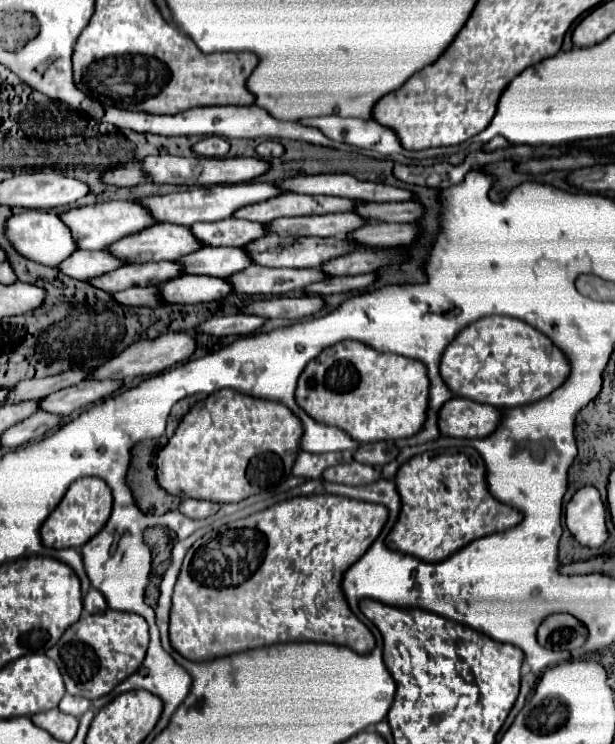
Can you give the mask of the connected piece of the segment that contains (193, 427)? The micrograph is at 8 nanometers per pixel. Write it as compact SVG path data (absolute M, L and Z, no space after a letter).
M223 389L195 403L181 419L173 437L157 455L157 481L167 493L183 499L193 497L207 499L213 503L237 503L255 493L273 489L275 485L291 477L291 467L299 453L301 435L301 421L293 417L293 413L285 405L243 395L233 389Z

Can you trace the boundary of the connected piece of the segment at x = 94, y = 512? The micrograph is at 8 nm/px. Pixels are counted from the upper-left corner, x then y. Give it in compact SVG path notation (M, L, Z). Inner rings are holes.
M97 477L77 479L67 489L61 503L55 507L55 511L41 525L39 533L41 533L43 545L53 547L53 549L85 545L93 535L97 535L103 529L105 521L111 515L111 507L113 507L113 497L111 497L111 489L107 487L105 481L101 481Z

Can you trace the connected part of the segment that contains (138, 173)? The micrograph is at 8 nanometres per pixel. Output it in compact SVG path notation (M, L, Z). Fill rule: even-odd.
M113 169L113 171L107 171L103 177L101 177L103 183L107 185L115 185L115 187L135 187L143 181L147 181L145 173L141 169Z

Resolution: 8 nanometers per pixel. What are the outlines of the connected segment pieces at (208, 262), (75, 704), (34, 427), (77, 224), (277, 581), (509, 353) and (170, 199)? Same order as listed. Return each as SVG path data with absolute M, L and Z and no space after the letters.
M201 247L197 253L189 253L189 257L177 259L179 265L185 265L185 273L189 275L209 275L209 277L229 277L251 265L245 249L229 249L229 247Z
M65 695L59 703L59 709L63 713L75 715L75 717L81 717L89 707L91 707L91 701L85 697L77 697L77 695Z
M37 411L37 413L33 413L33 417L27 417L25 421L9 427L1 435L1 445L9 447L9 449L15 449L15 447L21 447L25 443L39 441L47 431L57 427L59 421L61 421L59 415Z
M105 201L105 203L97 203L97 205L77 207L77 209L69 209L69 211L61 213L59 217L61 217L61 221L65 221L69 231L73 233L73 239L77 241L77 249L91 249L91 251L105 249L111 243L119 241L121 237L133 235L145 227L155 225L155 219L149 215L149 211L131 201Z
M305 495L305 497L291 497L285 499L281 503L275 503L259 513L253 513L245 519L237 519L227 523L221 529L209 531L205 533L201 539L197 539L185 559L183 559L183 567L175 585L175 593L173 593L173 607L171 607L171 623L169 623L169 637L171 637L171 645L177 653L193 659L193 661L205 661L205 659L217 659L221 655L229 655L229 653L237 653L237 651L245 651L245 649L253 649L253 647L261 647L261 645L269 645L269 643L281 643L281 641L329 641L329 643L337 643L337 645L345 645L357 653L369 653L375 645L373 633L367 629L367 625L363 625L347 607L347 601L343 597L341 591L341 579L343 573L369 549L369 545L377 539L377 535L381 533L383 525L387 523L387 509L383 505L377 503L367 503L367 501L357 501L357 499L349 499L349 497L339 497L339 495Z
M491 315L467 325L449 343L441 355L439 373L453 395L507 409L529 405L555 391L569 375L569 361L531 325L513 317Z
M239 183L239 185L213 185L213 187L195 187L189 191L169 193L169 195L153 195L135 199L141 201L141 205L149 207L153 217L157 217L159 223L173 223L173 225L185 225L191 227L197 221L221 221L231 217L237 209L245 205L253 205L259 201L267 201L271 197L281 195L277 187L271 183Z

